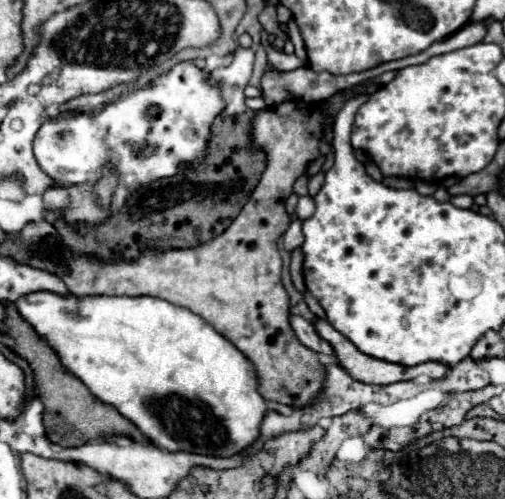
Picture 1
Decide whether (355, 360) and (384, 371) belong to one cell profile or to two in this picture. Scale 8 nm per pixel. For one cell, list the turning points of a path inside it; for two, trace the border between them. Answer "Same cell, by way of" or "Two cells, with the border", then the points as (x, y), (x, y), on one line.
Same cell, by way of (370, 368)

